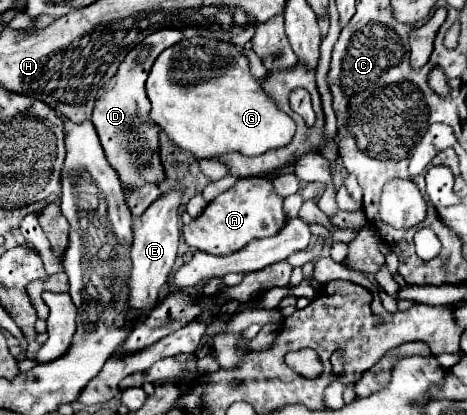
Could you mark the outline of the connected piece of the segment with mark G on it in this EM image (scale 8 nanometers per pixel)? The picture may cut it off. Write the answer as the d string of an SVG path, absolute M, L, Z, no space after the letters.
M197 36L191 42L169 46L155 60L147 96L151 100L149 118L195 158L217 158L233 150L257 156L289 144L295 134L295 122L267 98L251 76L247 58L229 42Z

